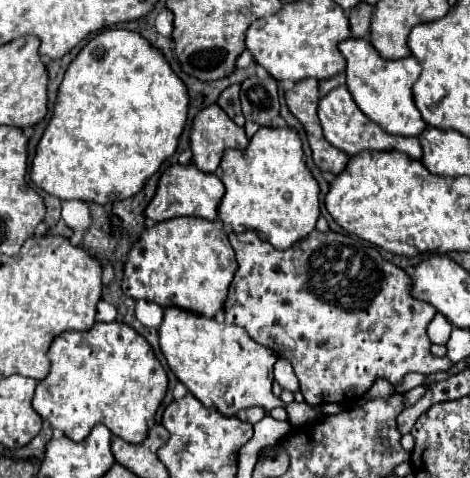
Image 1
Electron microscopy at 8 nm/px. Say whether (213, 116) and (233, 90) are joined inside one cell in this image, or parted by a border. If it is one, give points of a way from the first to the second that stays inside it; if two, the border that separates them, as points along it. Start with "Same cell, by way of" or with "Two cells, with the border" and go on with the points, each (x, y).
Two cells, with the border (217, 104), (228, 114), (228, 117), (232, 118), (232, 121), (234, 121), (234, 123), (237, 123), (240, 127), (243, 127)

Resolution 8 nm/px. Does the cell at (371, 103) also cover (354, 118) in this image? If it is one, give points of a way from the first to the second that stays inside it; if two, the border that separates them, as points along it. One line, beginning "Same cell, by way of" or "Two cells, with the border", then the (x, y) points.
Two cells, with the border (346, 84), (356, 105), (366, 114), (368, 119), (382, 127), (384, 131), (392, 135), (418, 138)

